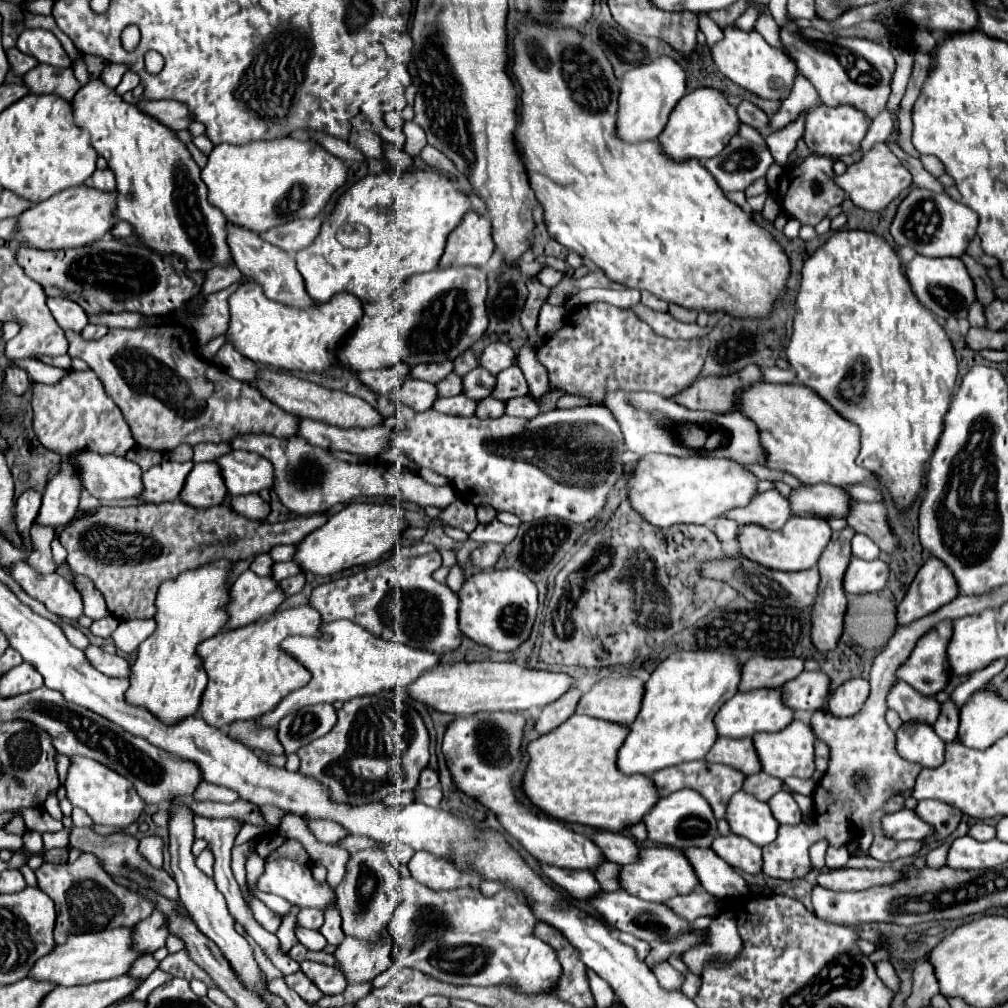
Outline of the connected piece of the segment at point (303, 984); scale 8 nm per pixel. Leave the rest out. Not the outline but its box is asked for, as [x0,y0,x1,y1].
[286,972,324,1004]

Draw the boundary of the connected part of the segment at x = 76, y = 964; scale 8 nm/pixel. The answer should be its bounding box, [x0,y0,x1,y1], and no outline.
[32,926,142,986]

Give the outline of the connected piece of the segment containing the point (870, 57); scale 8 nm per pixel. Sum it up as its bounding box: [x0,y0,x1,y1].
[780,24,896,118]

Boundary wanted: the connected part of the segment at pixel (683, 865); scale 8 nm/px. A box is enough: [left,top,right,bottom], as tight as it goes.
[618,846,698,902]

